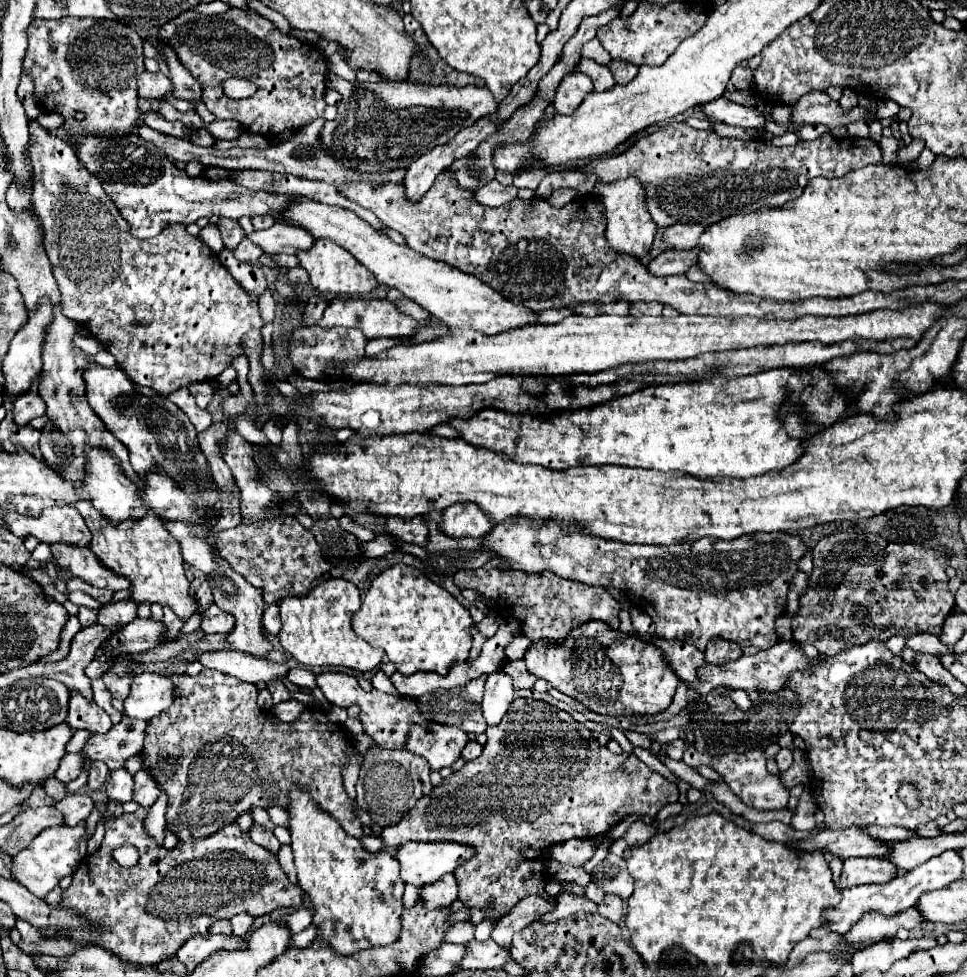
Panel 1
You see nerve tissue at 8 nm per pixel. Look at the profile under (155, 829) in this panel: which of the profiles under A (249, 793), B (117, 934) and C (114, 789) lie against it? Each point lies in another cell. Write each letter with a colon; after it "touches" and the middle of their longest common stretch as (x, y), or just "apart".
A: touches (166, 807)
B: touches (148, 832)
C: apart

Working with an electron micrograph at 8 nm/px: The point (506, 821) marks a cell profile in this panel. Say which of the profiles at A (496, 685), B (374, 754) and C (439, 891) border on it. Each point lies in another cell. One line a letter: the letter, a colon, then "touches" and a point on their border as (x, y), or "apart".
A: touches (495, 724)
B: touches (409, 812)
C: touches (457, 884)

